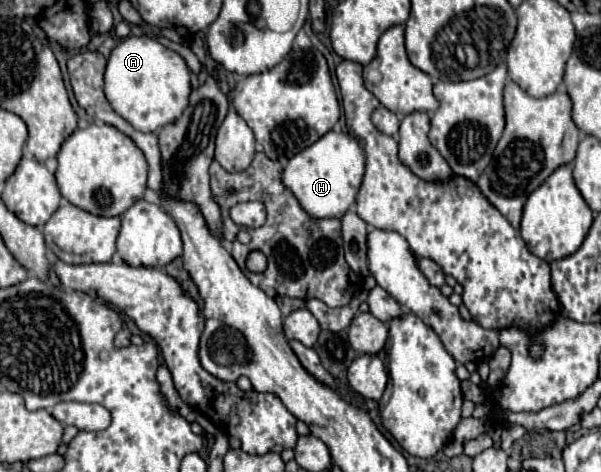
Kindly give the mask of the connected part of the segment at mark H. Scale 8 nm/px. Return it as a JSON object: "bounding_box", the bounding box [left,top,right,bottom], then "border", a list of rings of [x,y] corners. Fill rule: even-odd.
{"bounding_box":[282,130,366,218],"border":[[[330,130],[318,142],[290,158],[282,182],[294,192],[300,206],[312,218],[342,218],[342,214],[356,202],[364,176],[364,162],[366,158],[356,138]]]}

